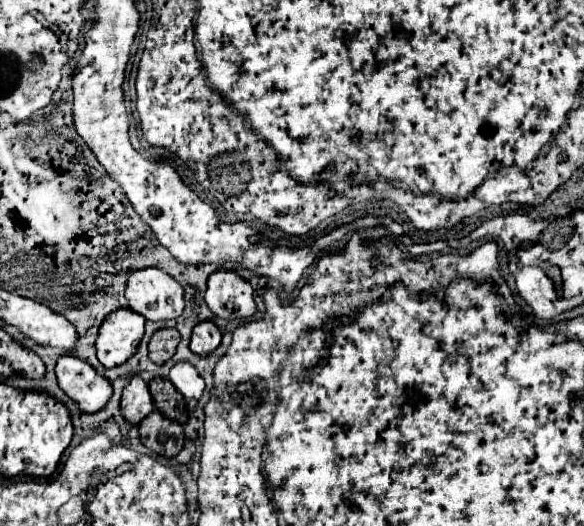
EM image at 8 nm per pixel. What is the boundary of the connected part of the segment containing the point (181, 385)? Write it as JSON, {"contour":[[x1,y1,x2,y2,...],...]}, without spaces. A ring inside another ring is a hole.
{"contour":[[178,361,172,369,170,369,170,381,176,385,176,389,186,397,188,401,188,409,192,411,198,403,198,399,202,397,204,391,204,379,200,377,200,373,196,371,194,365,190,365,188,361]]}

